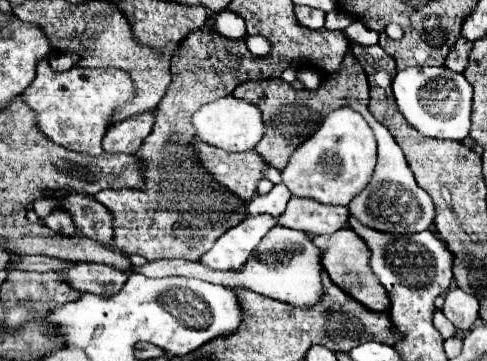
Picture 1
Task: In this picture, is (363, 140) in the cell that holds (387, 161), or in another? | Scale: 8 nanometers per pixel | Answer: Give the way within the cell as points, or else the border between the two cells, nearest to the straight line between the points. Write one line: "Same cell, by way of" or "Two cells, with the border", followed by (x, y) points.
Two cells, with the border (347, 207), (354, 199), (354, 196), (357, 196), (368, 185), (374, 173), (377, 162), (377, 140), (374, 134)

